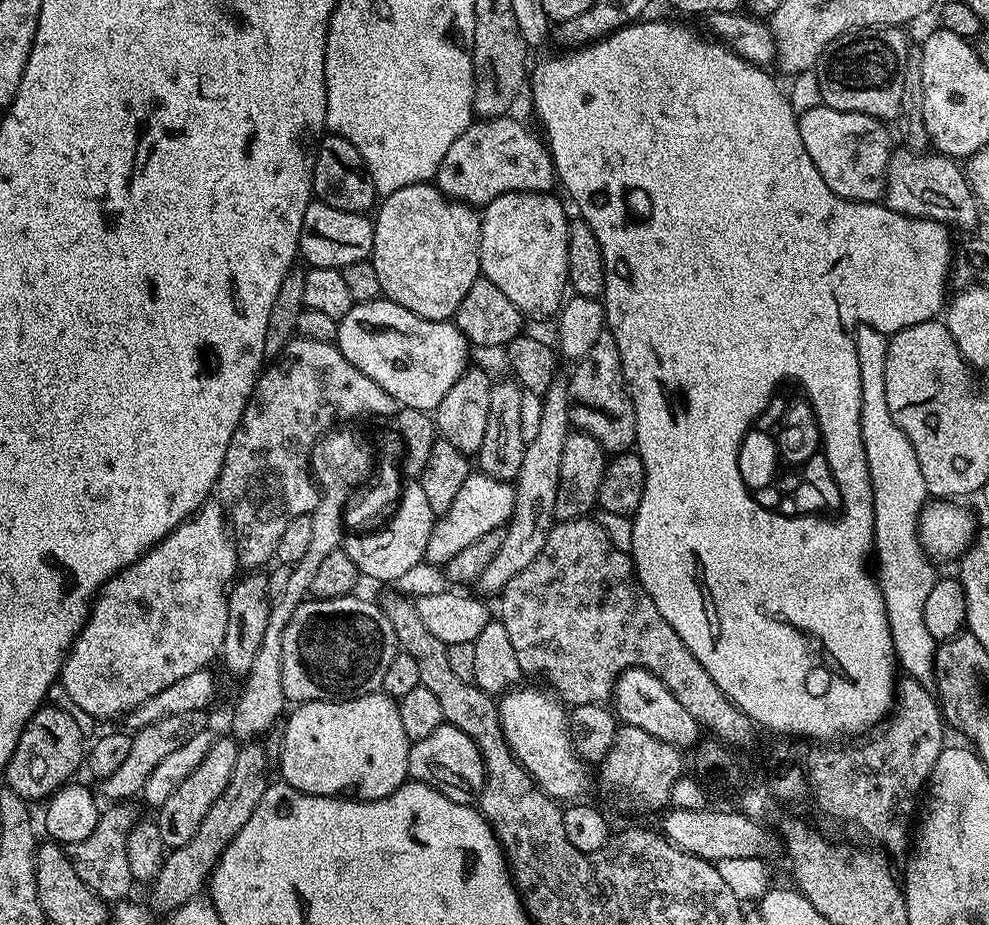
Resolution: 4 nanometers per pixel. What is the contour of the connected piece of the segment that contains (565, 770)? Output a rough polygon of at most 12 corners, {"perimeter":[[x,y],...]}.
{"perimeter":[[517,686],[499,697],[506,746],[557,802],[588,788],[565,705]]}

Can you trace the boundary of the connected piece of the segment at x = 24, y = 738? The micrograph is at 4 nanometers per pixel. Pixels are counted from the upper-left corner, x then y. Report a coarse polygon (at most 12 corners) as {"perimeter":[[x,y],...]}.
{"perimeter":[[44,706],[22,730],[2,776],[43,801],[85,760],[86,739]]}

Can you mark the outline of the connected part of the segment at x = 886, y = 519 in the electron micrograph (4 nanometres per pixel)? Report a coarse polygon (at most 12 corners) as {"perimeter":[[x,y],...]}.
{"perimeter":[[855,329],[874,560],[899,665],[928,686],[930,497],[886,402],[889,337]]}

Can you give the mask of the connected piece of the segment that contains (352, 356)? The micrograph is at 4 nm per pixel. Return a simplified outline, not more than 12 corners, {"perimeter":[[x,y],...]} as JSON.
{"perimeter":[[387,298],[353,303],[341,354],[397,405],[431,413],[468,339]]}

